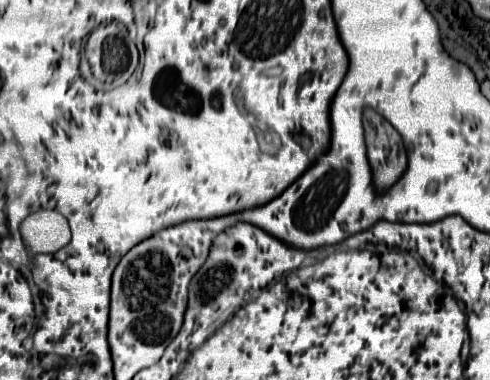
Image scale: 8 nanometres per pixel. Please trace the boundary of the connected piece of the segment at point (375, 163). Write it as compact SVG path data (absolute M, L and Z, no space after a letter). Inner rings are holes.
M365 110L365 142L377 190L389 188L405 172L407 154L401 136L375 110Z

